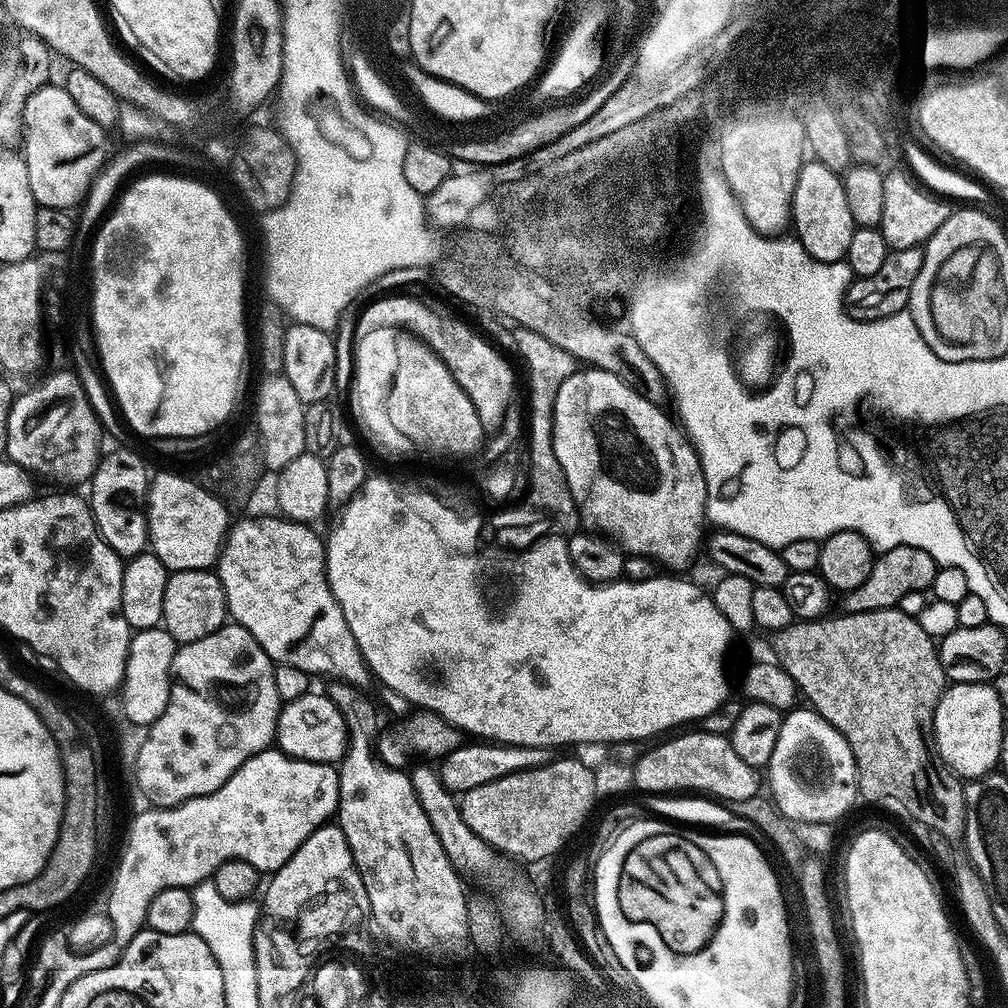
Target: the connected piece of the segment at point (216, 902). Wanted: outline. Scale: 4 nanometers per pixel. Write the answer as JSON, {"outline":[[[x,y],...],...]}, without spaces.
{"outline":[[[211,879],[201,880],[191,889],[194,898],[194,918],[191,931],[210,946],[217,962],[232,962],[236,992],[240,990],[258,990],[258,974],[254,962],[254,925],[260,919],[260,908],[254,906],[251,899],[227,901],[218,894]]]}

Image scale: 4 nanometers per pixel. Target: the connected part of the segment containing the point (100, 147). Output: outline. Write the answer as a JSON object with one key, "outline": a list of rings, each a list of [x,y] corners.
{"outline":[[[48,82],[28,95],[22,115],[22,155],[37,205],[72,210],[84,200],[110,156],[104,136],[105,129],[78,110],[67,87]]]}

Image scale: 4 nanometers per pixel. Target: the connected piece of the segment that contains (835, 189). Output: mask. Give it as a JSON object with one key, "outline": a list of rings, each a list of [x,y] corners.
{"outline":[[[806,162],[800,168],[798,182],[792,195],[791,227],[796,227],[795,239],[813,258],[822,262],[838,262],[848,254],[852,229],[850,206],[846,206],[844,181],[834,170],[815,162]]]}

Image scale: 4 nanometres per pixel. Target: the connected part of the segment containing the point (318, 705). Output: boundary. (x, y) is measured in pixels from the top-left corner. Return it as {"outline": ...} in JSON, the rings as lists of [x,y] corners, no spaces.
{"outline":[[[310,690],[305,696],[287,701],[281,707],[274,744],[279,751],[296,760],[336,766],[348,753],[346,722],[327,694],[320,693],[319,696],[316,690]]]}

